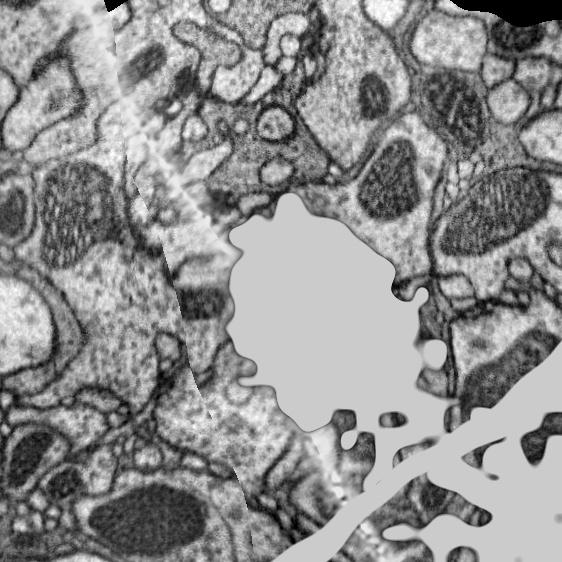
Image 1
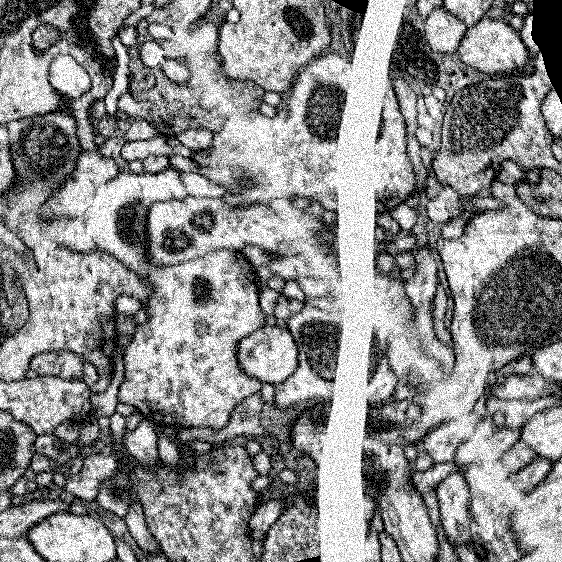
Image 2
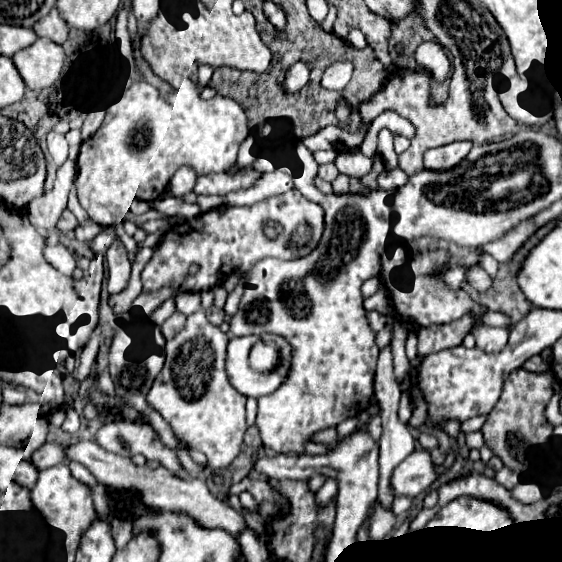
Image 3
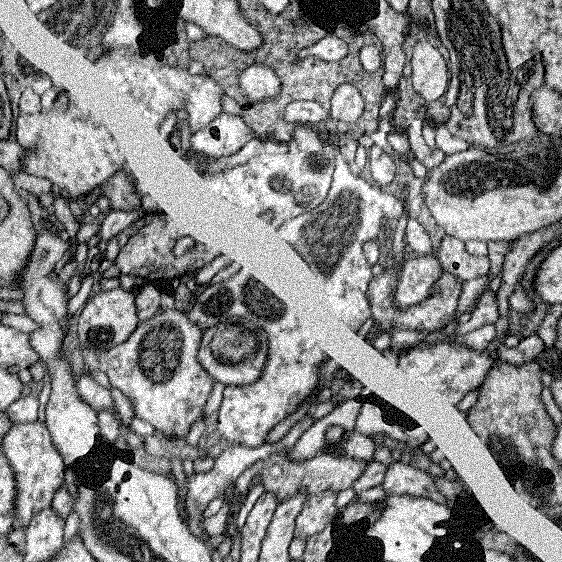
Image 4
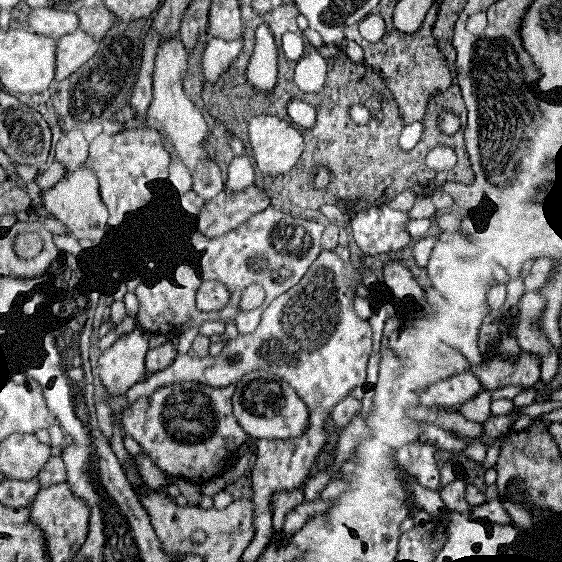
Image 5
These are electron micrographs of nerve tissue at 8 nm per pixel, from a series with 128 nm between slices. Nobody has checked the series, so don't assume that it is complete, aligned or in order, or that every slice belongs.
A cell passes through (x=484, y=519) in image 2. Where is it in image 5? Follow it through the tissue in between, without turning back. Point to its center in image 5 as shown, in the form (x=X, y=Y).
(x=65, y=518)

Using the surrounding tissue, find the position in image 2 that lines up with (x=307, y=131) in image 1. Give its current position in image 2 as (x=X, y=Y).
(x=241, y=72)

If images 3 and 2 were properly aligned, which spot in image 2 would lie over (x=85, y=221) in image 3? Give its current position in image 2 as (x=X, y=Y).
(x=427, y=185)

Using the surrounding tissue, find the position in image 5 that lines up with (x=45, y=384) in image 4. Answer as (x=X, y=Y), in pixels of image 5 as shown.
(x=67, y=449)

